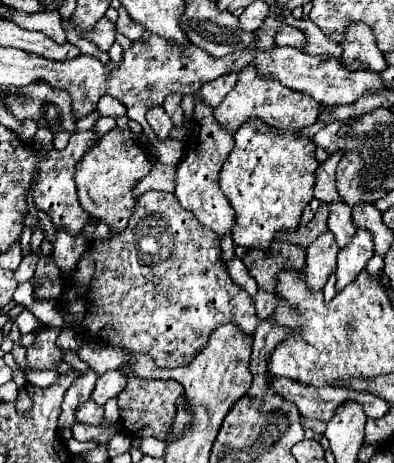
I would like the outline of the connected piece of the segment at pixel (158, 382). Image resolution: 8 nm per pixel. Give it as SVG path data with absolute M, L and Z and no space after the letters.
M122 365L118 369L126 377L126 387L118 393L118 409L120 409L120 423L124 431L132 437L158 437L166 439L172 419L176 415L178 403L186 401L184 387L174 379L142 379L134 375L130 365Z

